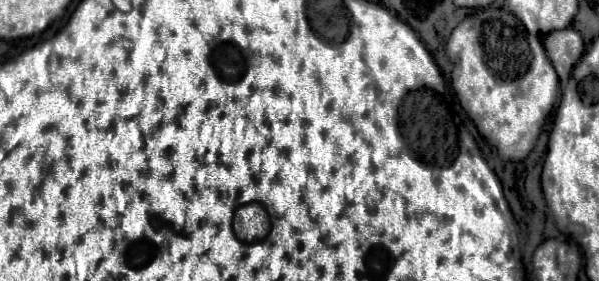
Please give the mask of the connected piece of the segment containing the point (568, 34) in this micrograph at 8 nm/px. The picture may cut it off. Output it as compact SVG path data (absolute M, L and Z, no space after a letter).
M565 28L565 30L553 30L545 42L545 52L549 60L553 62L553 68L557 70L559 80L565 84L569 80L569 74L577 60L583 54L583 38L577 30Z

